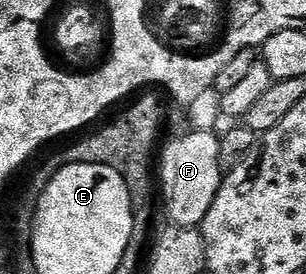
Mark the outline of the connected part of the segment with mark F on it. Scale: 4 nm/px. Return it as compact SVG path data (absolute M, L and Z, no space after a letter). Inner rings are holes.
M191 130L186 133L173 139L164 150L162 147L161 157L157 162L157 182L163 185L163 202L171 217L168 219L176 226L199 228L223 183L225 171L219 164L218 133L210 130Z

